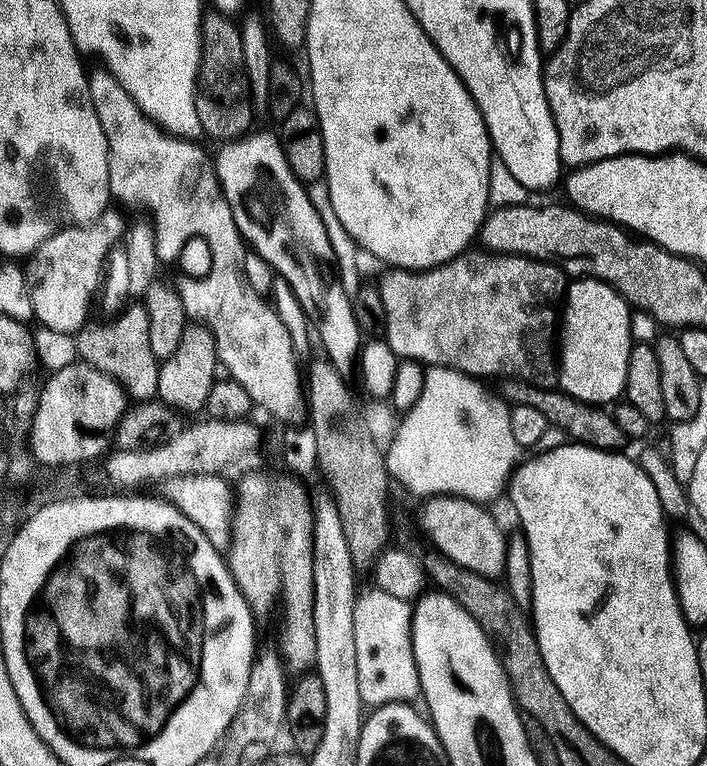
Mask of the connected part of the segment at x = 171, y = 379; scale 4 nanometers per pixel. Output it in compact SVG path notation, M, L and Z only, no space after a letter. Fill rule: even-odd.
M189 323L178 350L161 363L158 378L159 403L165 409L173 408L176 412L185 412L192 416L188 418L199 417L208 407L210 390L214 390L221 368L218 346L211 328L207 324Z

